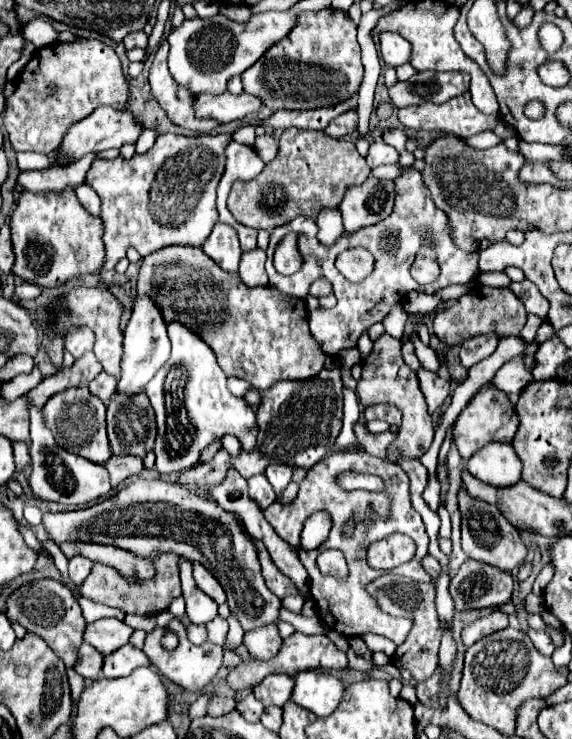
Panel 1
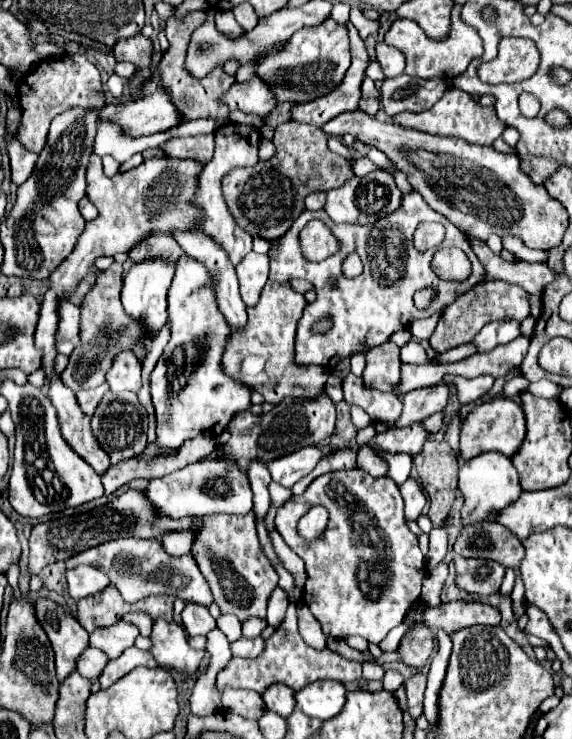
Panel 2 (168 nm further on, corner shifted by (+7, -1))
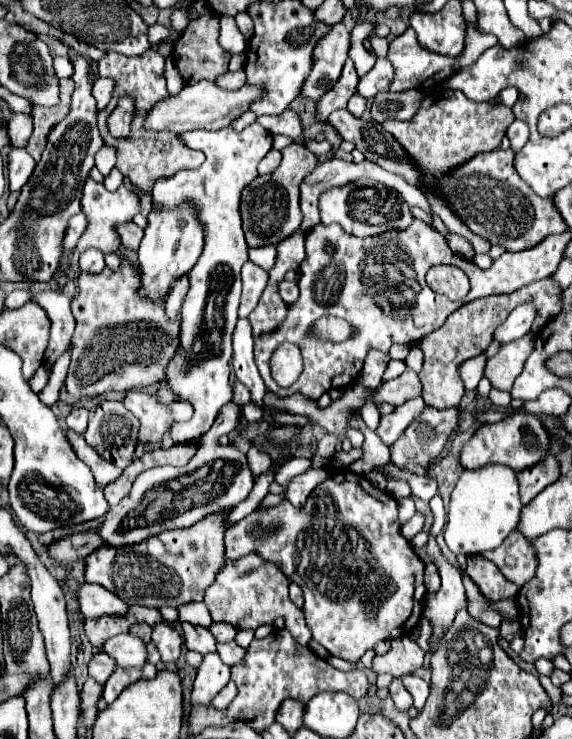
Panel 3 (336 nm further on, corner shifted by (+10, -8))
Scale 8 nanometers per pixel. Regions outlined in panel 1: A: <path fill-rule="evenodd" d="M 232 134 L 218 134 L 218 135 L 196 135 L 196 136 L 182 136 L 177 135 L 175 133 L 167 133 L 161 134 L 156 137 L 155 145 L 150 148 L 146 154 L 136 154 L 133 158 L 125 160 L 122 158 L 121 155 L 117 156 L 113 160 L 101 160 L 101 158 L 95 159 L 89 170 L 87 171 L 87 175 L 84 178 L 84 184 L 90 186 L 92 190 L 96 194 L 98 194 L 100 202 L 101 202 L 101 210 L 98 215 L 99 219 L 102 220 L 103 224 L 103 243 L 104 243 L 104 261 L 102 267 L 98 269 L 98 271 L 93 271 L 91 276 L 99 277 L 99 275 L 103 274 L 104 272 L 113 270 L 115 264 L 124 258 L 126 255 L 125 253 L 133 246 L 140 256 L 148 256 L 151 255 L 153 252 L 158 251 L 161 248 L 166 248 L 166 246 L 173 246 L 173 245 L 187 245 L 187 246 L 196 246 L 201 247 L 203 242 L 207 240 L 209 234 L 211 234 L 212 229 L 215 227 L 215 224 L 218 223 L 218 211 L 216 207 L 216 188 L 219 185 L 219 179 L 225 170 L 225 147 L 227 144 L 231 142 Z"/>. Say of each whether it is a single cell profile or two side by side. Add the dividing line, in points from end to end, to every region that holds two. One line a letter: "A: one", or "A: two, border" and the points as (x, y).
A: one

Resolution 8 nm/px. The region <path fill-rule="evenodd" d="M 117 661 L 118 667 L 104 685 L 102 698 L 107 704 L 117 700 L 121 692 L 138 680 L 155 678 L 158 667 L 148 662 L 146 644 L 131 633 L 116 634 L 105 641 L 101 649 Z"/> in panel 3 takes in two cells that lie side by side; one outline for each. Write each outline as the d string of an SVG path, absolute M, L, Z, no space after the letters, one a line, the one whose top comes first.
M131 633L116 634L101 649L117 661L120 668L143 668L148 661L146 644Z
M146 662L143 668L120 668L117 667L104 685L102 698L107 704L111 704L117 700L121 692L126 690L128 686L138 682L138 680L149 680L155 678L158 667Z

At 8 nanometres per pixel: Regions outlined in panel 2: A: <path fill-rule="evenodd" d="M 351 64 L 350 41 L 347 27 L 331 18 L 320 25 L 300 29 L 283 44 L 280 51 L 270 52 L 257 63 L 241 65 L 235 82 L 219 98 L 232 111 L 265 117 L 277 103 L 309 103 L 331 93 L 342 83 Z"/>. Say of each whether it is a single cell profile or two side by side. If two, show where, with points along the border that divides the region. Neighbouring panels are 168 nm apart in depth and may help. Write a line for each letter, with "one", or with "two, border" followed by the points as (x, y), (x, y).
A: two, border (235, 82), (257, 76), (277, 102)

